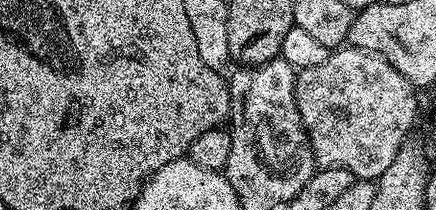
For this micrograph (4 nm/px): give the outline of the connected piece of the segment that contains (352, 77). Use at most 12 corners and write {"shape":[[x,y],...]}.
{"shape":[[351,44],[296,75],[317,167],[379,180],[417,87]]}

